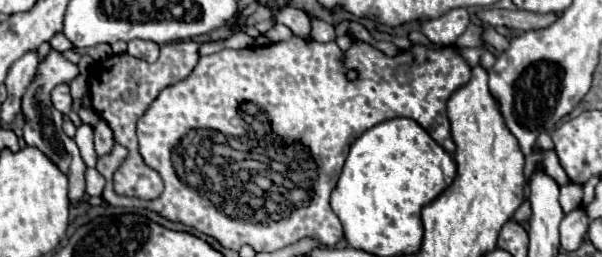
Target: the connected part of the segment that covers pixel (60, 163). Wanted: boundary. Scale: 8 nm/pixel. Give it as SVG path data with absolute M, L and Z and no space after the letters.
M51 49L47 53L47 57L37 65L37 73L33 77L33 81L29 83L25 95L23 95L23 103L21 103L21 113L25 117L25 123L23 123L23 139L27 145L31 147L37 147L41 151L45 151L45 155L49 155L49 159L53 159L57 163L57 167L61 167L61 171L69 177L69 199L71 201L81 201L83 195L85 195L85 163L79 155L79 149L75 145L73 139L69 139L65 133L63 133L63 113L59 113L53 103L51 103L51 91L61 85L61 83L69 83L73 81L75 77L79 75L79 69L75 63L67 61L63 57L63 53Z

